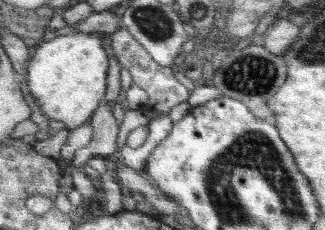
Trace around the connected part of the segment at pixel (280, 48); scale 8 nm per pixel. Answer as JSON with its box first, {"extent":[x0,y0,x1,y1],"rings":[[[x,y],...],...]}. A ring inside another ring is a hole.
{"extent":[257,16,301,56],"rings":[[[278,16],[267,31],[257,40],[270,53],[281,56],[288,51],[293,39],[297,39],[301,29],[293,25],[285,16]]]}

